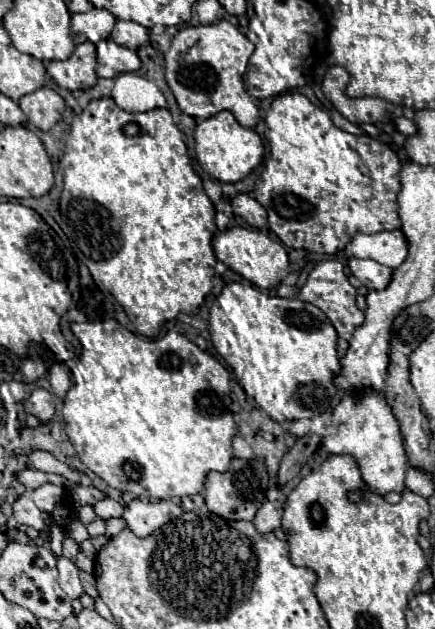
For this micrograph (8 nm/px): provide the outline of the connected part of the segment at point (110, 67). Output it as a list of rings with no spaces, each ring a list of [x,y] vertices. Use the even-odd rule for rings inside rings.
[[[104,39],[96,43],[96,53],[98,53],[98,65],[96,65],[98,77],[116,77],[118,73],[140,69],[138,55],[114,43],[112,39]]]

